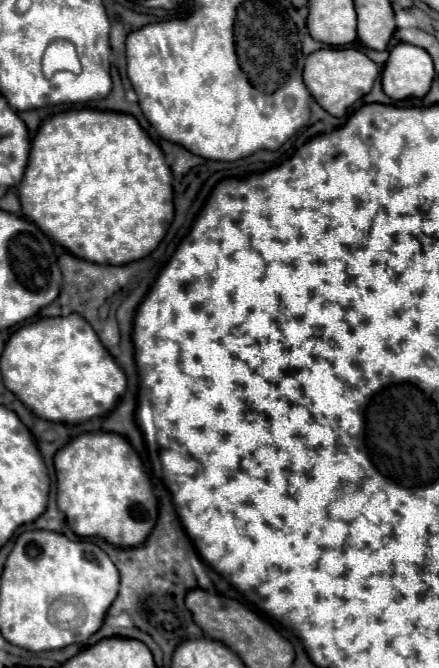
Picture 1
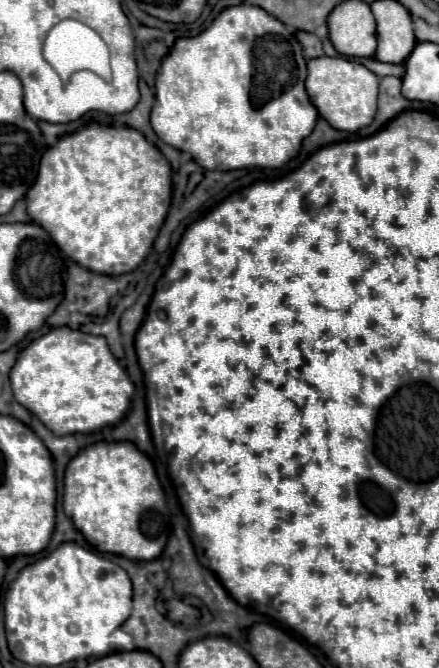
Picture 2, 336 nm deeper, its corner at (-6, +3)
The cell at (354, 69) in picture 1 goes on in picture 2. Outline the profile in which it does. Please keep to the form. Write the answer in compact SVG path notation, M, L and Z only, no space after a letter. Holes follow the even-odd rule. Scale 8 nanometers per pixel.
M324 55L308 61L306 93L310 93L310 101L314 101L314 107L318 109L320 117L324 117L334 129L352 133L362 127L368 127L374 119L378 77L356 61L350 61L346 57Z

